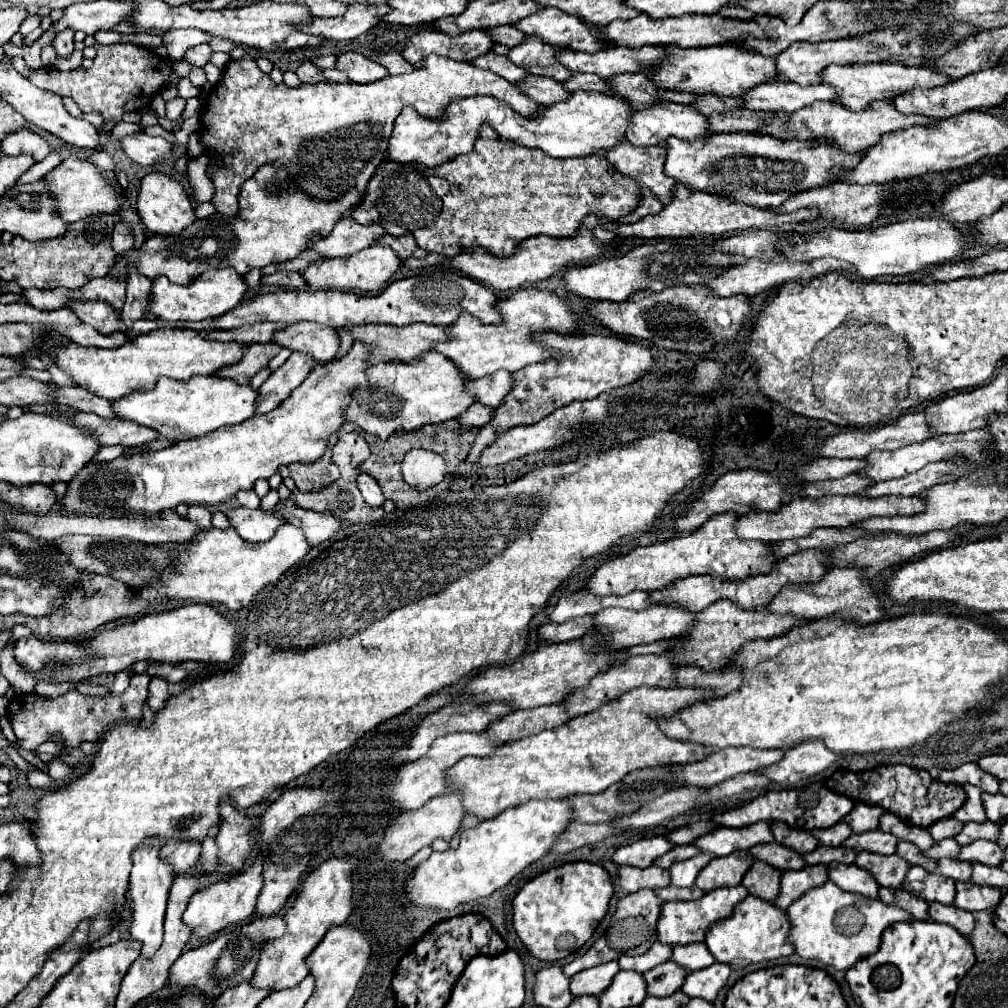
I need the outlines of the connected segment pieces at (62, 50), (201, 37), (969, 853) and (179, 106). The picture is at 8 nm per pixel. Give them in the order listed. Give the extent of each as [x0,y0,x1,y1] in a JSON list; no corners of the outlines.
[[53,28,73,56],[163,28,213,60],[959,840,1003,866],[167,98,185,120]]

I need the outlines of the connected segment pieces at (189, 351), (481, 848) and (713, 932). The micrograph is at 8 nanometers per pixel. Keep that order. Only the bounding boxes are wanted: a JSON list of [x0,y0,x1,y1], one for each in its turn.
[[55,328,247,400],[407,798,573,910],[705,896,795,970]]

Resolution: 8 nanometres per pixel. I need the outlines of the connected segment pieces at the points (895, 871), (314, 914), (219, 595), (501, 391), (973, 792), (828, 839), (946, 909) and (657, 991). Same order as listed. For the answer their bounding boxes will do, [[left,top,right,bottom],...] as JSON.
[[855,852,911,888],[253,858,353,990],[139,524,311,610],[469,370,515,408],[953,786,987,822],[813,822,851,846],[929,902,975,936],[643,960,689,996]]

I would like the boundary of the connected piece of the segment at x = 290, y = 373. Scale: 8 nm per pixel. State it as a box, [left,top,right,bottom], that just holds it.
[257,352,315,414]

